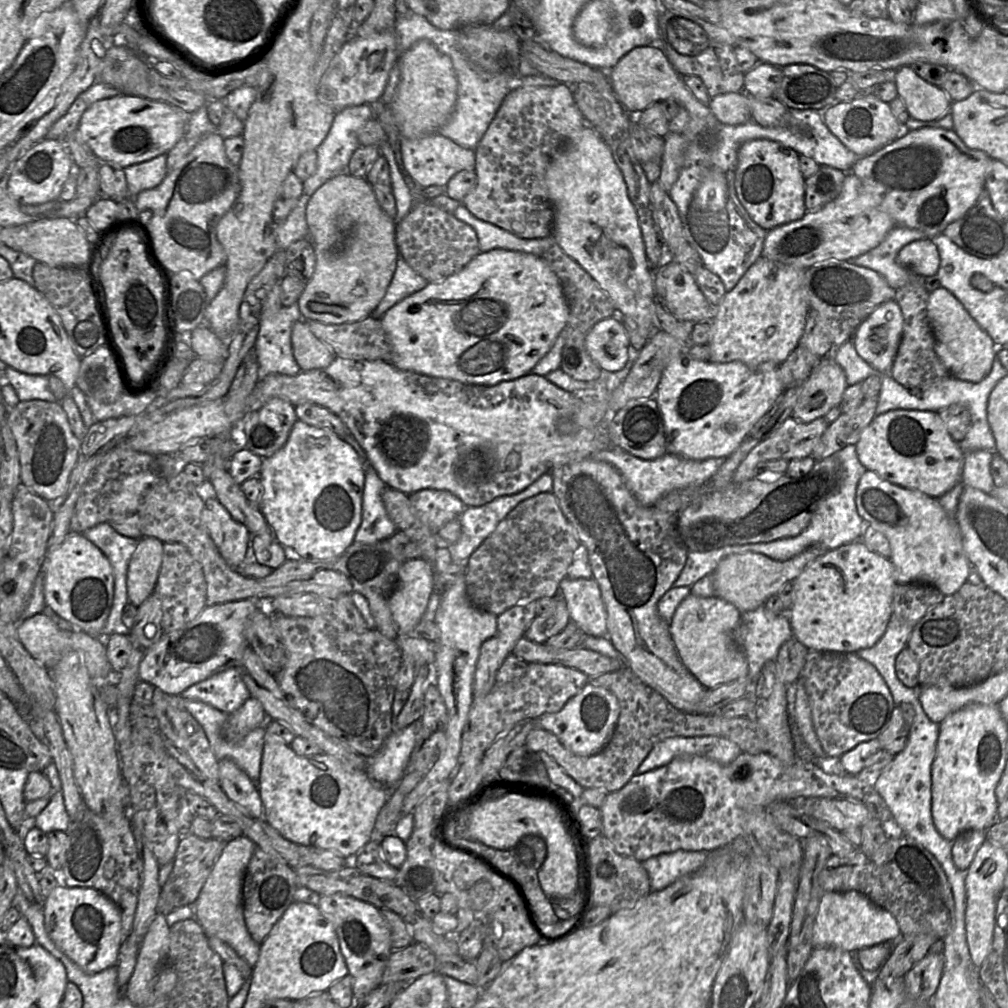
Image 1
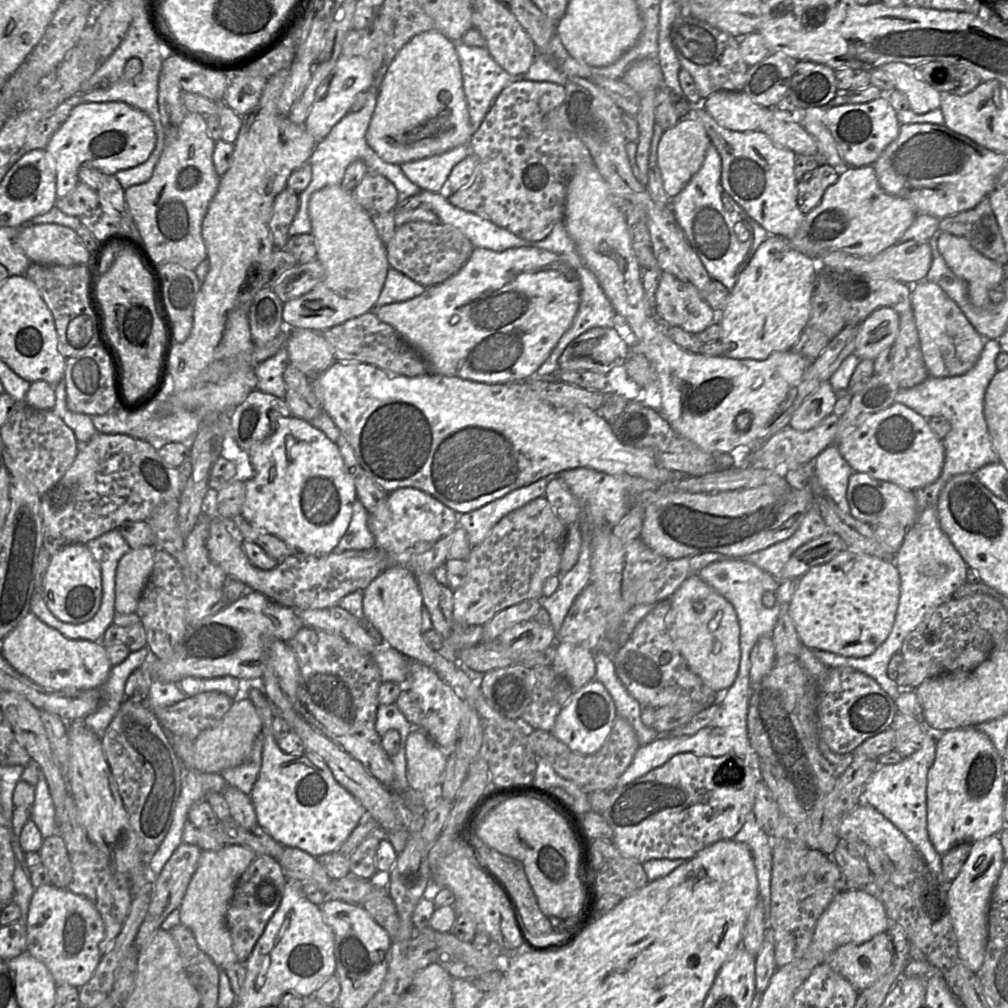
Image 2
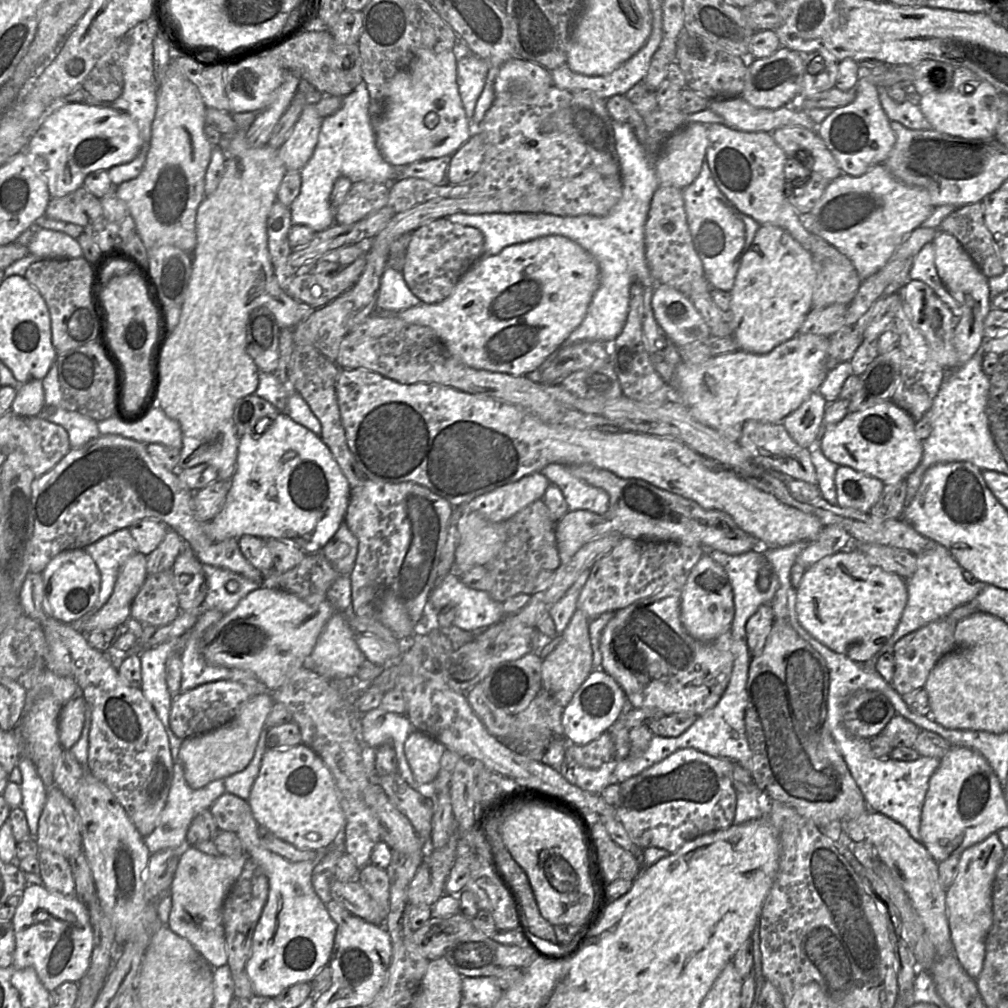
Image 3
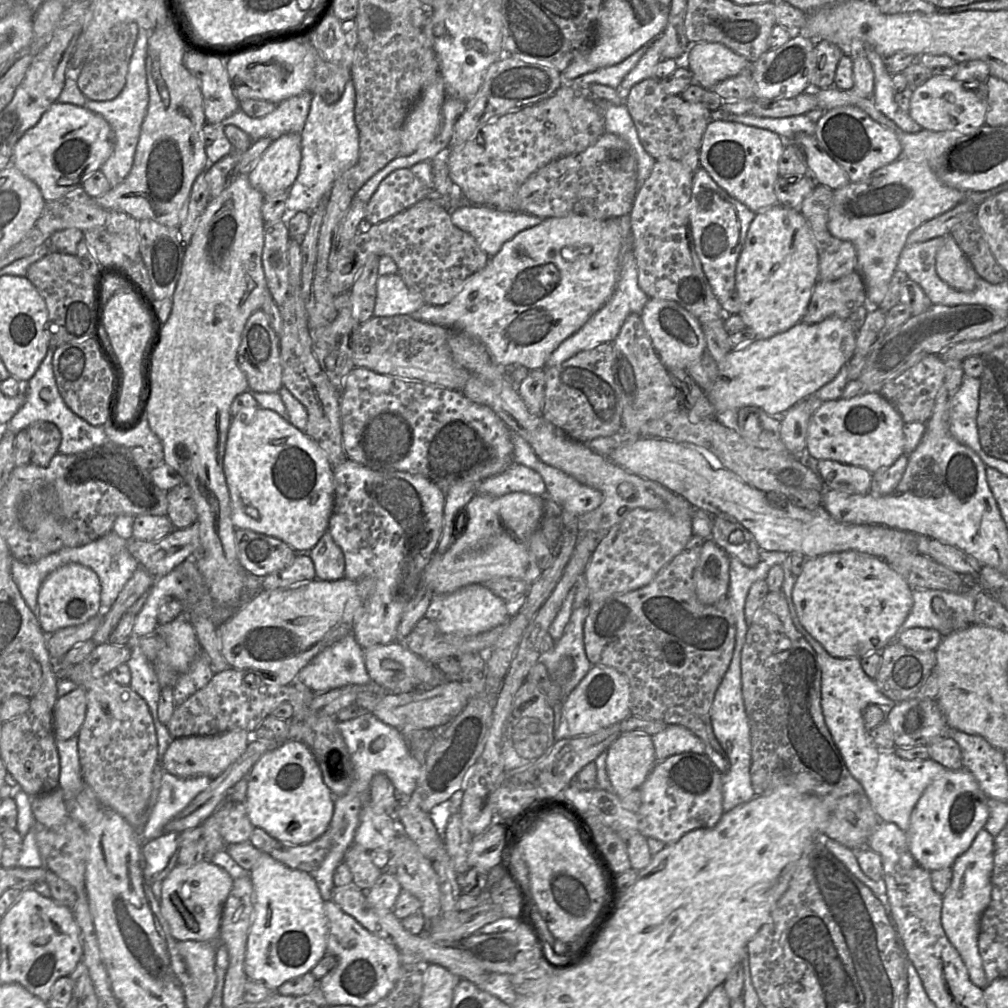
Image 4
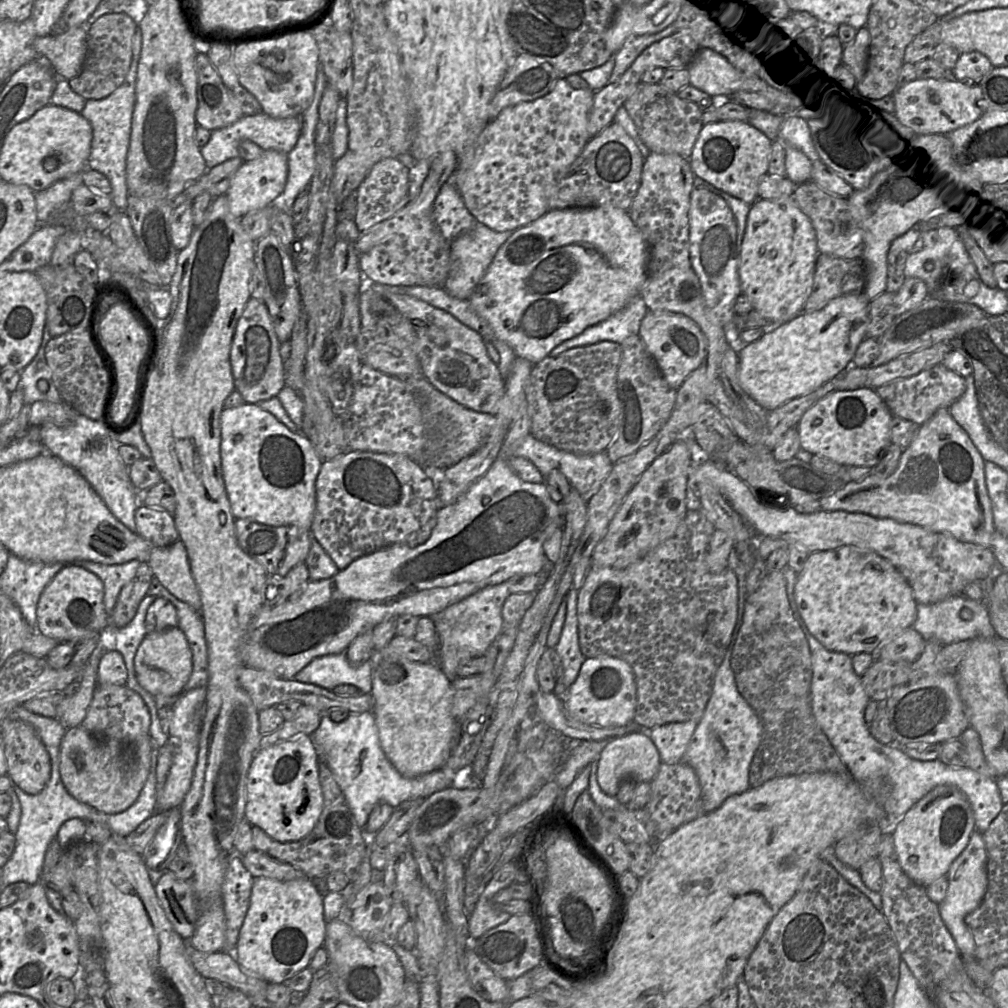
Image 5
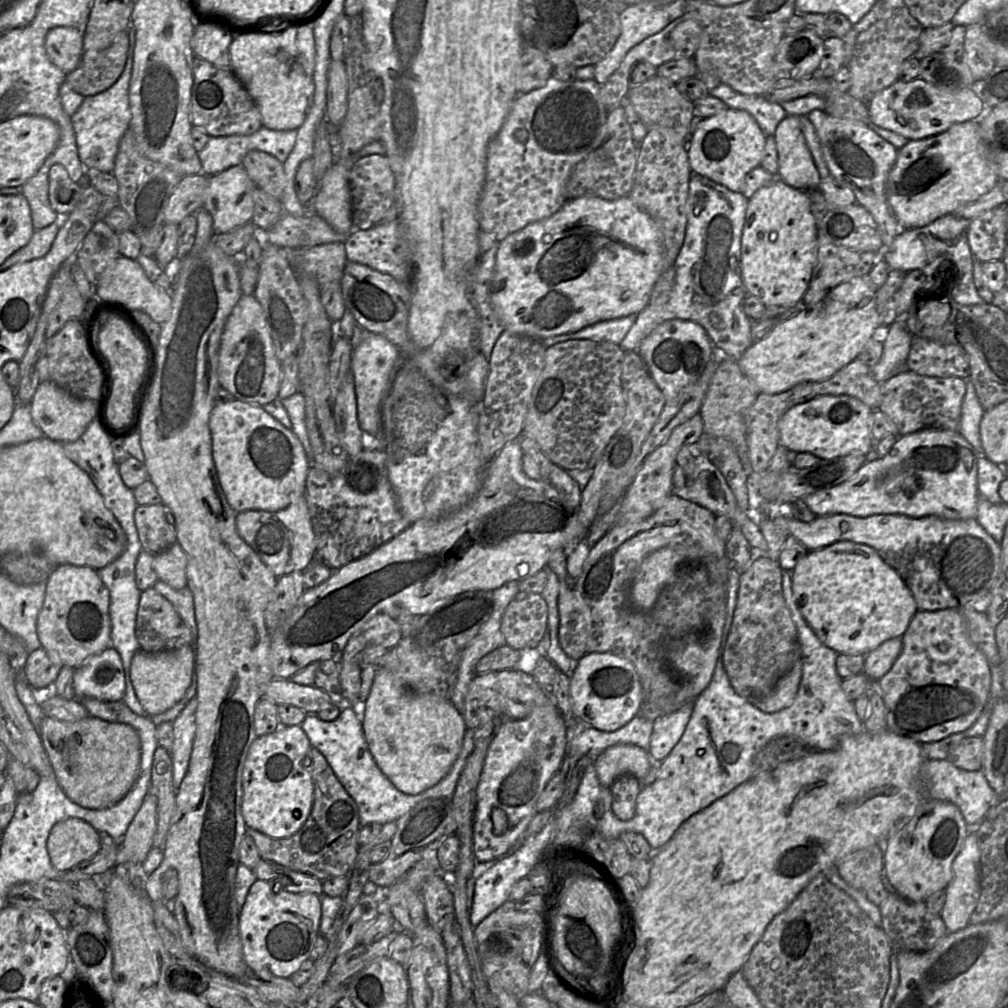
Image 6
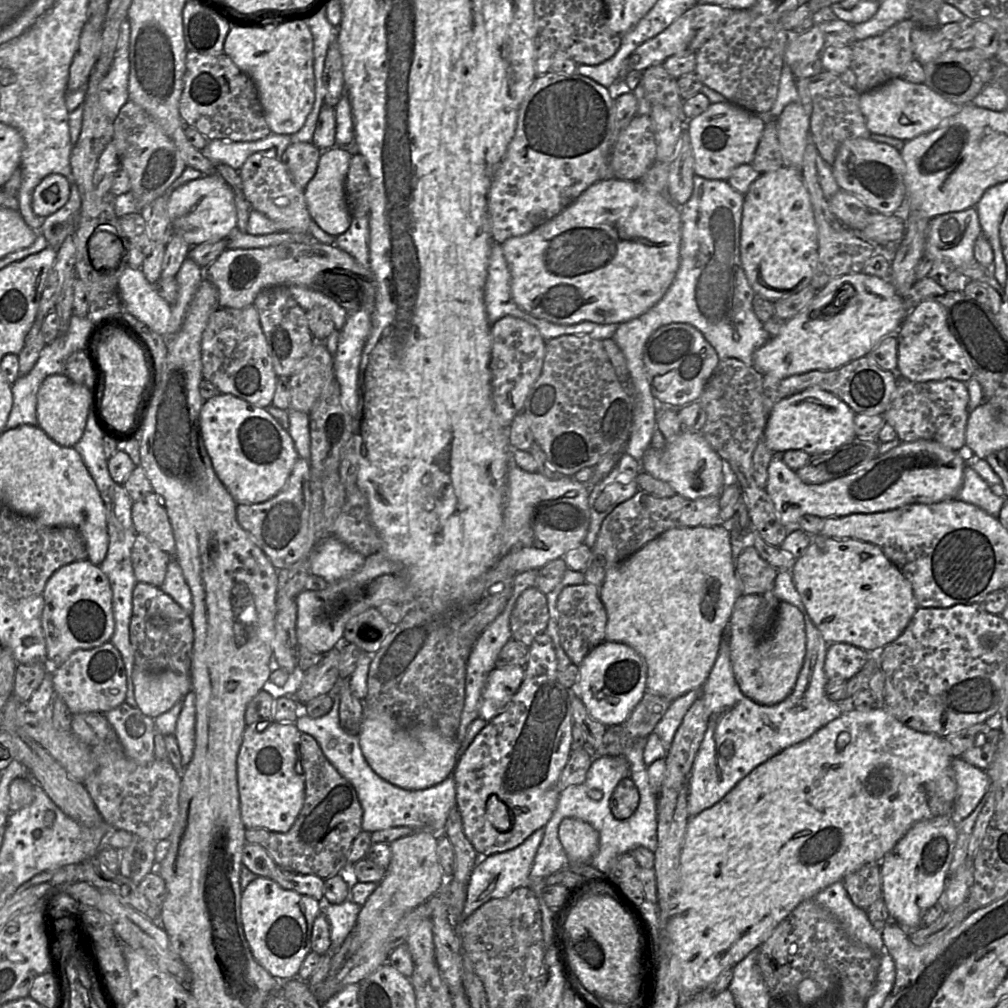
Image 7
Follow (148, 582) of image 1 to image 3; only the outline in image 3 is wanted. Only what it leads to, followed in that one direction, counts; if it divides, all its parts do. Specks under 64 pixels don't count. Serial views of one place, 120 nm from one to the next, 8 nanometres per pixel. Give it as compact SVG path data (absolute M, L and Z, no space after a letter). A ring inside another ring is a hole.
M135 552L121 565L109 600L97 612L85 615L87 618L82 621L80 631L87 635L124 623L130 617L131 604L147 576L146 555Z

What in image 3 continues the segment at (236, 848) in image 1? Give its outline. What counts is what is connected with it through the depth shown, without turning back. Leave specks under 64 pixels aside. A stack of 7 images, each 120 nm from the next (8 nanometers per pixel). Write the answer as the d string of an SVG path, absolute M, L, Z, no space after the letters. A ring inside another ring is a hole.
M185 845L182 850L169 887L172 907L167 927L185 938L216 968L227 964L222 905L248 856L246 853L242 856L208 855L189 845Z

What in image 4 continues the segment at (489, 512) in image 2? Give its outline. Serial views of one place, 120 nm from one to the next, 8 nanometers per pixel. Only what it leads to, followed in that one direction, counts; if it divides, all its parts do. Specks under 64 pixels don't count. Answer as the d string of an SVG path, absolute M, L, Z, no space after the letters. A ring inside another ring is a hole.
M513 463L505 471L479 482L477 494L499 497L512 492L525 492L545 497L546 485L536 471Z

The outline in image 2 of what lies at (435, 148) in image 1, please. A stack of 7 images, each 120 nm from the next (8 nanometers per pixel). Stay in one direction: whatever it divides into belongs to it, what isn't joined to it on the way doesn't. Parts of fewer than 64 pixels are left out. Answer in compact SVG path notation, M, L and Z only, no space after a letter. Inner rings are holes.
M458 146L442 154L400 164L403 174L423 191L442 193L453 167L470 154L468 146Z

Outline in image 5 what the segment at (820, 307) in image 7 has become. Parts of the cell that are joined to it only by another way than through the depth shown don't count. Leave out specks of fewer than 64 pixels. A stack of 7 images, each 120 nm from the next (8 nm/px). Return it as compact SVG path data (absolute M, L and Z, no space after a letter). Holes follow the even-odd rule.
M865 294L843 295L823 309L798 315L757 341L743 345L738 355L738 379L742 389L766 411L775 410L795 398L810 394L852 365L860 343L866 338L870 301Z

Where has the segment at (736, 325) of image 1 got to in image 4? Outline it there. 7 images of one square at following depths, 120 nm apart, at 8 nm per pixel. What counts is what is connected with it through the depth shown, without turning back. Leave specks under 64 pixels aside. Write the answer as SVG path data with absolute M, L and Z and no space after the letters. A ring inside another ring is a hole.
M777 204L775 206L772 206L770 208L767 208L763 211L756 213L755 218L753 219L748 229L742 251L737 261L736 285L735 285L735 291L738 293L739 298L741 300L740 315L742 316L747 326L746 328L752 329L756 334L756 340L772 338L775 335L788 331L790 328L801 322L807 312L814 287L816 286L818 280L819 280L819 260L818 260L817 248L814 242L812 231L807 223L807 220L802 215L800 209L793 209L790 207L783 206L781 204Z

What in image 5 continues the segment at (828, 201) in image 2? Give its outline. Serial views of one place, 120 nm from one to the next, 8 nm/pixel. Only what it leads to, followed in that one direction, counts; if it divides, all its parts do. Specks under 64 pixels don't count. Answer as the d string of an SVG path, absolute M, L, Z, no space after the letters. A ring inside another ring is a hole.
M915 135L903 144L896 161L880 170L865 189L855 190L847 198L852 217L864 233L864 294L869 301L886 291L887 255L892 241L917 228L918 223L968 199L979 186L953 158L947 135Z

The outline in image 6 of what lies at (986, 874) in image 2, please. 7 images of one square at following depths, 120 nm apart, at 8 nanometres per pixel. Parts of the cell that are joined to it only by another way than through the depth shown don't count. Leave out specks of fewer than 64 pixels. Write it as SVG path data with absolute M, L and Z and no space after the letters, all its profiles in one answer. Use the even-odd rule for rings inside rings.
M969 832L962 848L952 863L952 878L946 888L946 901L940 916L949 933L964 929L970 924L970 917L979 901L981 892L980 850L977 836Z

